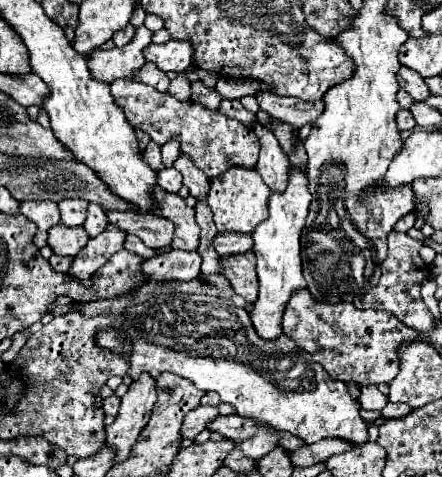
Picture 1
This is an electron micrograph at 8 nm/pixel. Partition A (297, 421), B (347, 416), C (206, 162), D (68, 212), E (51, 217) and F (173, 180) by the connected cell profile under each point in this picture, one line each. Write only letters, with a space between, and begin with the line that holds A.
A B
C
D
E
F

